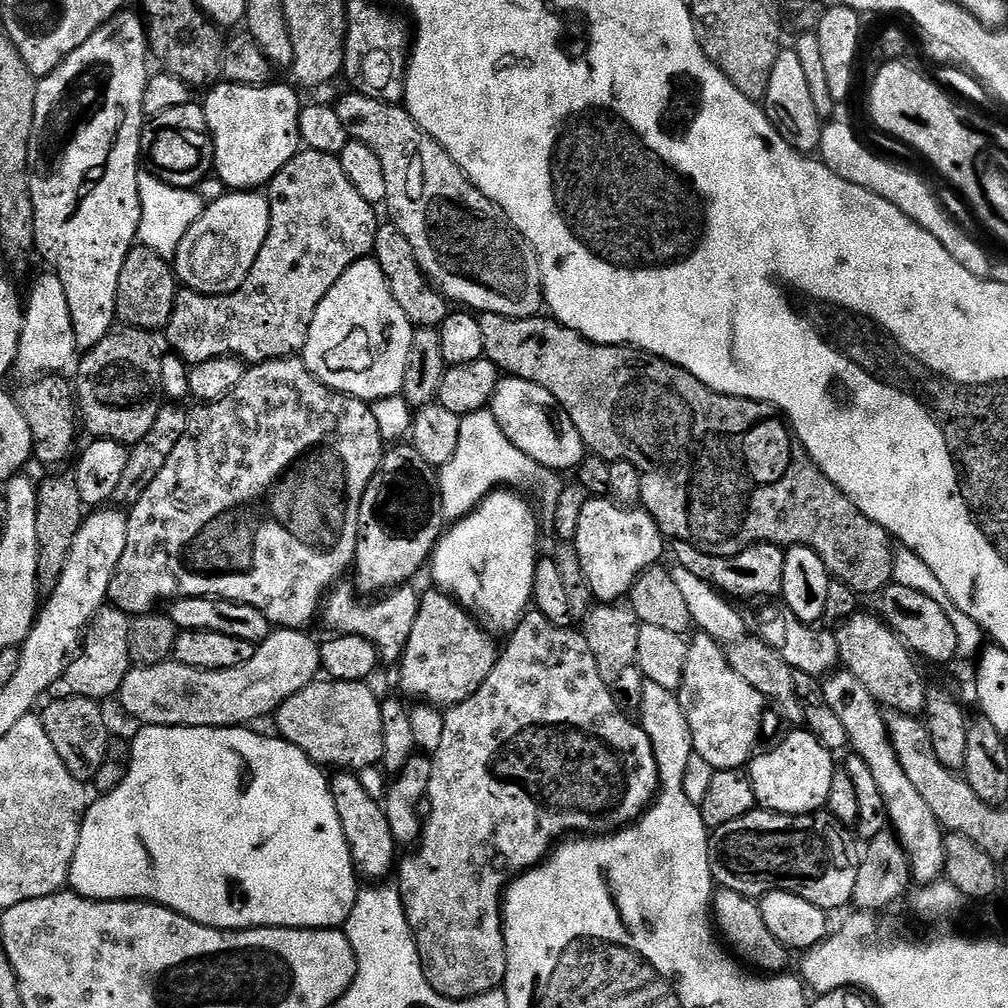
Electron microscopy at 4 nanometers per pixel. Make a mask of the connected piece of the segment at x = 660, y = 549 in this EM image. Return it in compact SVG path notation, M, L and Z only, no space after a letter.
M590 498L586 502L574 543L586 582L601 604L623 601L641 574L659 565L660 555L666 552L666 537L650 513L636 506L618 504L611 498Z

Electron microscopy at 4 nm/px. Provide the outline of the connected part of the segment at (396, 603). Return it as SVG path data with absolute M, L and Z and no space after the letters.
M337 583L329 591L322 605L322 620L324 616L324 624L329 628L329 633L366 638L366 642L370 642L380 652L380 659L385 665L395 665L404 657L406 642L410 642L410 630L414 630L414 620L418 618L421 593L419 591L415 592L412 586L401 586L391 589L379 598L361 598L357 589L351 583L348 583L349 585L344 583Z

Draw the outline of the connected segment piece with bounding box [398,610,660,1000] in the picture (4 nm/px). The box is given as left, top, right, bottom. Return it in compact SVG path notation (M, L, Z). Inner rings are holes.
M535 610L529 611L524 619L520 621L520 625L516 627L516 631L507 637L508 645L503 645L502 651L497 655L496 665L494 670L490 670L490 674L486 678L486 682L482 682L482 686L470 698L466 698L466 702L461 704L451 705L444 712L444 725L442 726L442 742L438 746L438 750L431 757L432 773L430 774L430 786L428 787L428 795L426 797L427 809L426 819L422 824L422 831L418 841L417 850L413 856L408 856L399 861L398 876L400 872L400 881L398 887L400 889L400 901L404 904L406 910L406 918L412 927L412 933L416 939L416 949L420 955L420 965L426 974L426 982L434 989L438 990L438 994L442 994L451 1000L469 1000L475 996L481 996L487 992L495 992L503 985L504 975L506 974L506 966L508 965L508 955L506 954L506 938L504 937L504 889L512 883L513 879L521 876L523 872L528 871L530 868L537 867L548 859L548 853L552 851L557 842L563 841L565 838L571 837L573 834L587 834L588 836L606 836L613 832L618 832L622 828L632 825L635 820L640 819L645 812L648 811L653 800L656 799L660 791L660 767L654 758L654 746L650 742L650 738L645 734L644 729L640 727L635 719L632 720L623 712L622 709L616 705L616 700L612 697L609 681L602 678L602 674L598 670L598 662L594 658L594 653L590 650L590 642L584 637L583 631L573 630L572 628L559 628L549 622L541 612Z

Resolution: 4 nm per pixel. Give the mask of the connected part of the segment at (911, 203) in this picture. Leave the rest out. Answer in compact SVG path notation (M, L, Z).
M835 120L828 122L833 122L833 124L825 123L822 127L818 156L826 167L834 170L834 174L838 174L838 178L846 178L846 182L850 182L854 186L862 186L862 190L870 190L870 194L878 194L878 198L886 198L886 202L890 202L890 206L898 206L898 210L902 210L902 214L906 214L906 218L910 218L915 224L922 226L922 230L926 230L926 234L934 234L934 238L938 238L938 242L942 242L942 246L946 246L946 251L959 264L966 266L966 270L970 270L970 274L985 278L993 275L993 261L988 261L983 246L974 237L967 236L952 221L951 214L940 205L940 200L932 193L931 186L918 173L911 172L910 169L903 168L900 164L891 164L890 161L883 160L880 156L875 156L856 137L856 132L850 125Z

